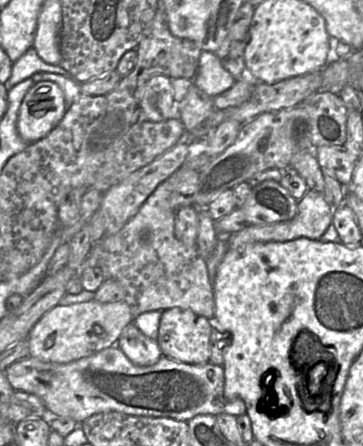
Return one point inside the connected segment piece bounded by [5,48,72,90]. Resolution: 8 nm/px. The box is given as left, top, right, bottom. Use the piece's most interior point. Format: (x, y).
(29, 63)

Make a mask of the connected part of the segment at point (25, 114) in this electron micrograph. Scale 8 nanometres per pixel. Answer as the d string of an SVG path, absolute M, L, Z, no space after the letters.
M52 81L34 83L19 108L17 130L28 143L44 138L67 111L62 89Z

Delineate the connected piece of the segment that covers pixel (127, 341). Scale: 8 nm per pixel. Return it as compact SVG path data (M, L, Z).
M133 323L123 329L116 345L138 366L153 365L163 356L157 340L147 337Z

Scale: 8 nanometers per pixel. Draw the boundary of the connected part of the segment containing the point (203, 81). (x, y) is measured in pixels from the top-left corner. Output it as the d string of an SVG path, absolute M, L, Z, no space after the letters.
M203 51L193 83L210 97L230 89L237 80L221 64L215 53Z

